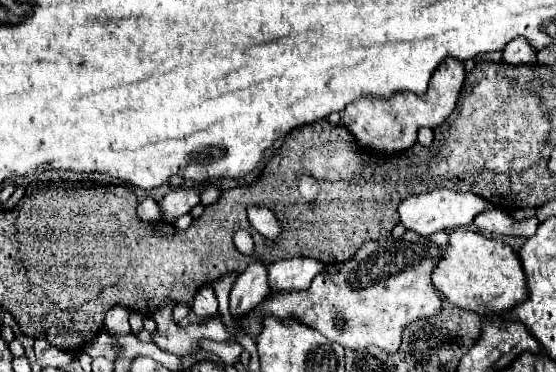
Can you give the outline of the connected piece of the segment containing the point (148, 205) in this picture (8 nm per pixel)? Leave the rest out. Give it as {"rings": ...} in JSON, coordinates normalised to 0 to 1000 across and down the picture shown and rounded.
{"rings":[[[261,532],[257,543],[250,543],[250,559],[246,559],[246,575],[254,591],[264,591],[264,597],[279,597],[286,591],[286,565],[282,565],[282,543],[275,532]]]}

